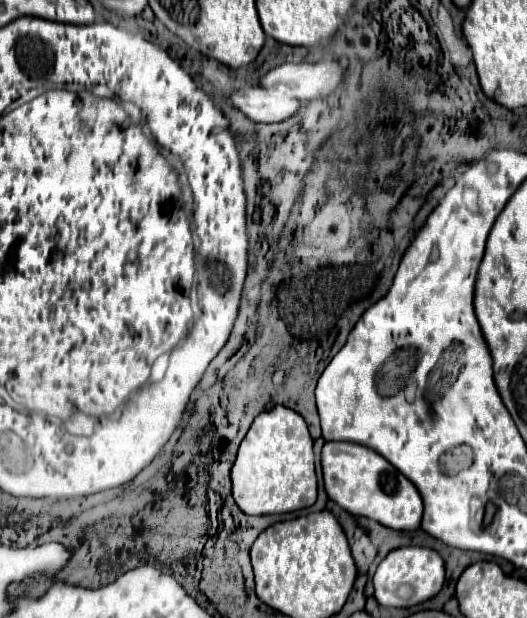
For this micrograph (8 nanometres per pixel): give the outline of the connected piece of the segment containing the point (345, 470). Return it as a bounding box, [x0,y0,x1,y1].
[321,443,423,531]

